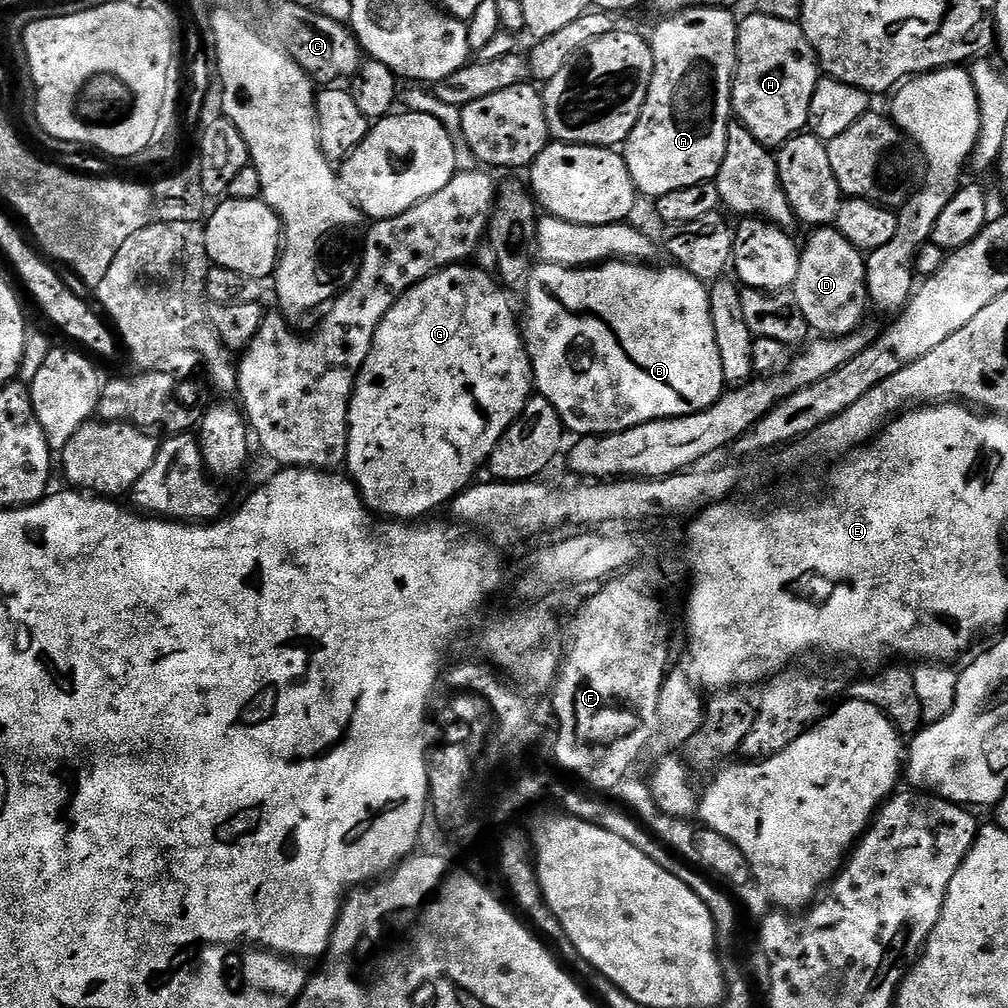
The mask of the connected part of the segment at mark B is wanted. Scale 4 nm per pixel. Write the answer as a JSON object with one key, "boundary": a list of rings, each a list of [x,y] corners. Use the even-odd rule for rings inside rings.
{"boundary":[[[610,260],[610,261],[608,261],[608,263],[606,263],[606,264],[597,264],[597,265],[595,265],[595,266],[593,266],[593,267],[591,267],[591,268],[567,268],[567,267],[566,267],[566,266],[558,266],[558,265],[557,265],[557,264],[546,264],[546,263],[543,263],[543,262],[540,262],[540,263],[537,263],[537,264],[536,264],[536,265],[535,265],[535,267],[533,267],[533,269],[532,269],[532,273],[531,273],[531,274],[529,274],[529,275],[528,275],[528,282],[527,282],[527,284],[525,284],[525,285],[523,285],[523,288],[522,288],[522,292],[524,292],[524,296],[525,296],[525,298],[526,298],[526,299],[528,299],[528,317],[526,317],[526,318],[525,318],[525,320],[524,320],[524,317],[523,317],[523,320],[522,320],[522,335],[523,335],[523,338],[524,338],[524,346],[525,346],[525,348],[527,348],[527,349],[528,349],[528,357],[529,357],[529,358],[530,358],[530,362],[531,362],[531,363],[532,363],[532,378],[533,378],[533,381],[534,381],[534,388],[535,388],[535,391],[536,391],[536,392],[537,392],[537,393],[539,393],[539,395],[541,395],[541,396],[545,396],[545,398],[547,398],[547,400],[548,400],[548,401],[549,401],[549,402],[550,402],[550,406],[554,406],[554,410],[558,410],[558,414],[559,414],[559,415],[560,415],[560,421],[561,421],[561,422],[563,422],[563,424],[564,424],[564,426],[565,426],[565,429],[567,429],[567,431],[568,431],[568,432],[569,432],[569,433],[572,433],[572,432],[577,432],[577,433],[576,433],[576,434],[575,434],[575,435],[576,435],[576,436],[577,436],[577,437],[580,437],[580,438],[583,438],[583,437],[585,437],[585,436],[609,436],[609,434],[610,434],[610,433],[611,433],[611,432],[625,432],[625,431],[626,431],[626,430],[630,430],[630,429],[631,429],[631,428],[633,428],[633,427],[634,427],[634,426],[638,426],[638,425],[639,425],[639,424],[645,424],[645,423],[646,423],[646,422],[650,422],[650,421],[651,421],[651,420],[669,420],[669,419],[670,419],[670,418],[678,418],[678,417],[679,417],[679,416],[689,416],[689,415],[690,415],[690,414],[698,414],[698,413],[699,413],[699,412],[701,412],[701,411],[702,411],[702,410],[706,410],[706,409],[707,409],[707,408],[709,408],[709,407],[710,407],[710,406],[714,406],[714,405],[715,405],[715,404],[716,404],[716,403],[718,403],[718,402],[719,402],[719,401],[720,401],[720,398],[721,398],[721,396],[723,396],[723,395],[724,395],[724,393],[725,393],[725,391],[726,391],[726,385],[725,385],[725,383],[724,383],[724,375],[723,375],[723,374],[722,374],[722,354],[718,354],[718,342],[714,342],[714,318],[713,318],[713,317],[712,317],[712,315],[711,315],[711,314],[710,314],[710,298],[709,298],[709,297],[708,297],[708,294],[709,294],[709,291],[710,291],[710,288],[709,288],[709,285],[708,285],[708,284],[707,284],[707,283],[705,283],[705,281],[702,281],[702,280],[699,280],[699,279],[698,279],[698,278],[694,278],[694,274],[690,274],[690,273],[689,273],[689,272],[687,272],[687,271],[686,271],[686,270],[685,270],[685,269],[684,269],[684,268],[681,268],[681,267],[679,267],[679,266],[671,266],[671,267],[672,267],[672,268],[652,268],[652,267],[656,267],[656,266],[649,266],[649,265],[648,265],[648,264],[647,264],[647,263],[644,263],[644,262],[633,262],[633,261],[631,261],[631,260]]]}

